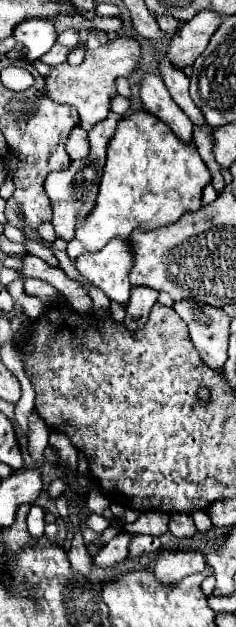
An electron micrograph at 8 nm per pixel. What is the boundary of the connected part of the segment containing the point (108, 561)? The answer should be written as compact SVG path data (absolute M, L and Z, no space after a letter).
M129 533L118 534L94 557L95 564L105 568L124 560L128 556L130 540Z

